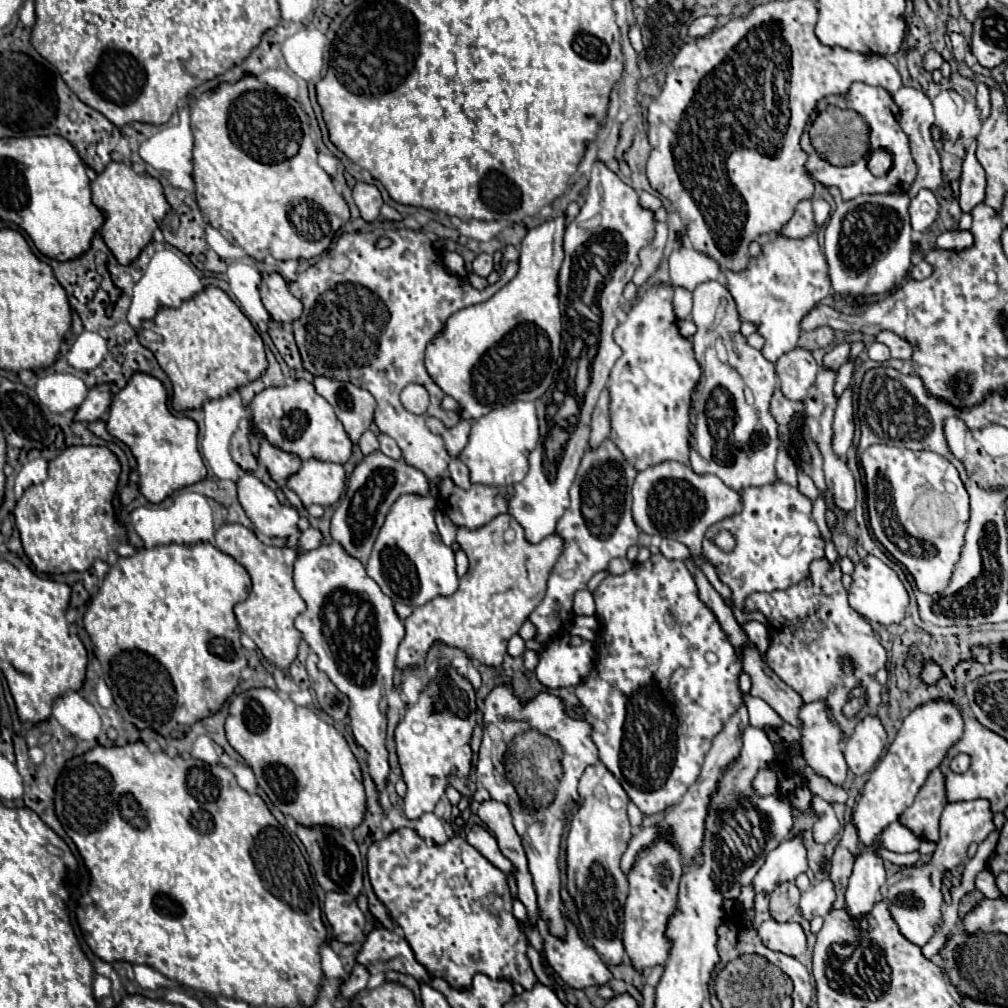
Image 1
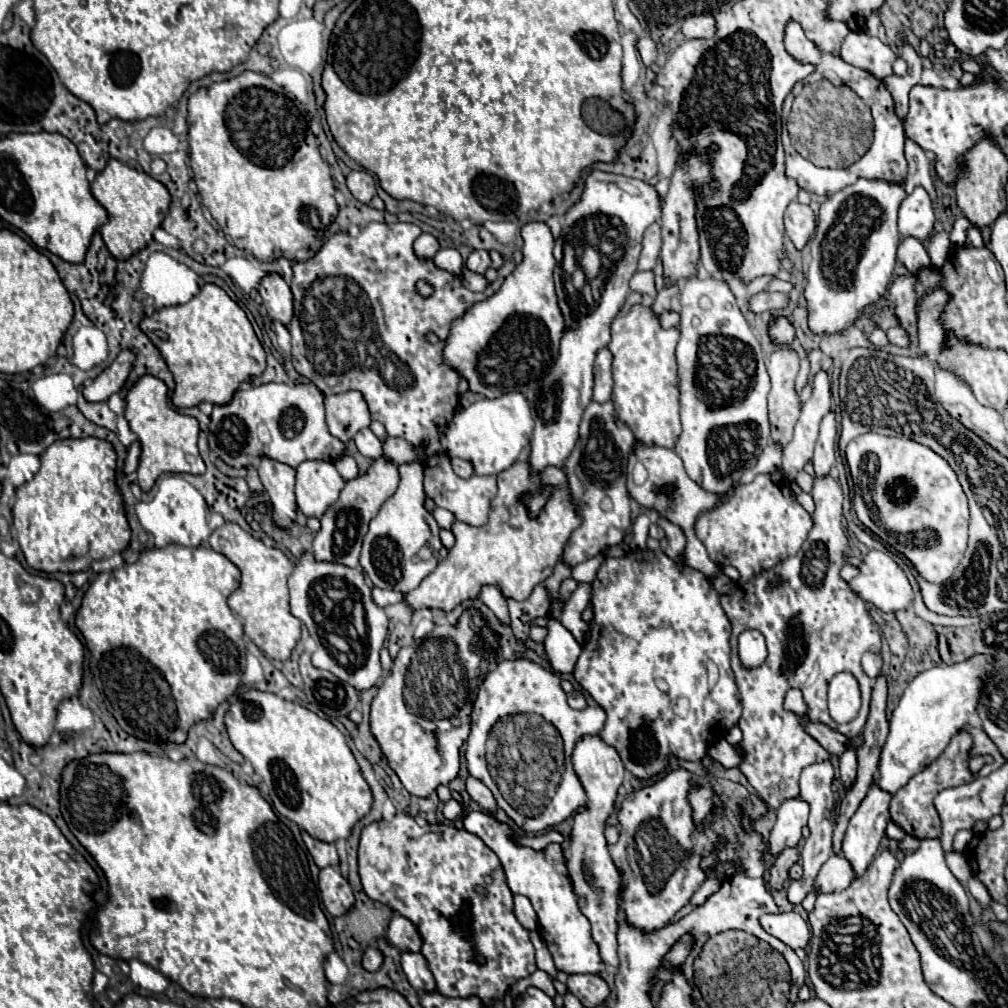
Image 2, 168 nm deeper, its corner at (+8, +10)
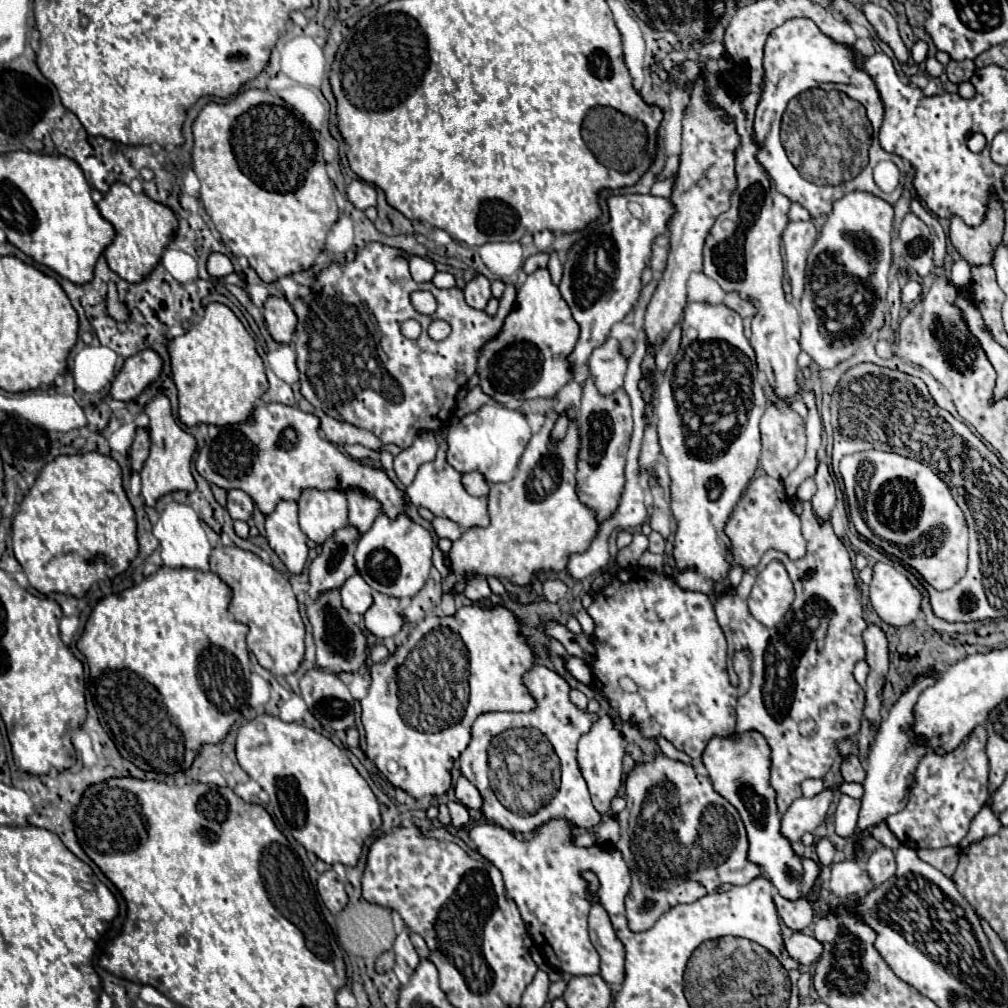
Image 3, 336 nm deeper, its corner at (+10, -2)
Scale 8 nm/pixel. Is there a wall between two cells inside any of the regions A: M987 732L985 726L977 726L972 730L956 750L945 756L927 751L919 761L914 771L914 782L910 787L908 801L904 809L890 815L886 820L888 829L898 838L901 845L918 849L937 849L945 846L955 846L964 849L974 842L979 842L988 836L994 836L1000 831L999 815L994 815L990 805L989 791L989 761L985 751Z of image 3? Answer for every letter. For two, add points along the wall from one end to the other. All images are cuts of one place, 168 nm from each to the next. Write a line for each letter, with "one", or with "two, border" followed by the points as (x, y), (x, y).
A: two, border (987, 805), (973, 817), (967, 832), (957, 843), (958, 846)

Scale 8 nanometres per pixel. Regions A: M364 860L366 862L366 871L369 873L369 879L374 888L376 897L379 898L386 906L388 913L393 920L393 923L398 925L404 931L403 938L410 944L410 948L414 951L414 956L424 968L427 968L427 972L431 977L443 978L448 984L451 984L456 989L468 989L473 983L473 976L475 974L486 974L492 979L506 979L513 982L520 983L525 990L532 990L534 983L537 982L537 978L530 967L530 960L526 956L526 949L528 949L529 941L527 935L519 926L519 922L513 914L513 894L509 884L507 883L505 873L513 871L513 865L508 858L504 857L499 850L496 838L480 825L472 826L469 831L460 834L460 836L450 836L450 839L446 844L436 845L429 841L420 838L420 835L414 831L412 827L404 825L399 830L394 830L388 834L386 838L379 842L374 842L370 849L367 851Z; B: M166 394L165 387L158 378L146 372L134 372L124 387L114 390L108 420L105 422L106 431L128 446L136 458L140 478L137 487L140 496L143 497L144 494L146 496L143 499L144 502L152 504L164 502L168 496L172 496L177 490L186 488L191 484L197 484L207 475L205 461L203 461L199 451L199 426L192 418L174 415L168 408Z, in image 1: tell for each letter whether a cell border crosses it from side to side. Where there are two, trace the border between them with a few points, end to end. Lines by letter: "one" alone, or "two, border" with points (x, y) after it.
A: two, border (463, 834), (464, 838), (471, 845), (504, 873)
B: one

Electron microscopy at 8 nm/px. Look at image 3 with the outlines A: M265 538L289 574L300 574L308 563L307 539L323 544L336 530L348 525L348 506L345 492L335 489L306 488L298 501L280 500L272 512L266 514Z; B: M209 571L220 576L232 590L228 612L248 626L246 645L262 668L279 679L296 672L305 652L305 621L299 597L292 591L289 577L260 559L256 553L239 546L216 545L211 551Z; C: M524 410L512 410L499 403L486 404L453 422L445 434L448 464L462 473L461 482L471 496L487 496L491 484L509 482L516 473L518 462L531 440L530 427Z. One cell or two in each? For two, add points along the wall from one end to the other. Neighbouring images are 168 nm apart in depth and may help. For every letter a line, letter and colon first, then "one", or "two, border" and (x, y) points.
A: two, border (297, 501), (298, 525), (307, 538)
B: one
C: two, border (463, 475), (467, 471), (477, 471), (486, 480), (488, 485)

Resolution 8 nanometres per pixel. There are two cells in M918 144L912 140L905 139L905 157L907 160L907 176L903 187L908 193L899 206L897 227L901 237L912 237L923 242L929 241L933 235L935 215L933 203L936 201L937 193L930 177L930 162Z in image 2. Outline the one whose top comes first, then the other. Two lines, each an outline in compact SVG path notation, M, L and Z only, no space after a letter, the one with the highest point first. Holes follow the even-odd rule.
M905 139L905 157L907 160L907 176L903 187L906 193L911 193L917 186L928 192L931 201L936 201L937 193L930 177L930 162L924 153L925 150L919 148L918 144L912 140Z
M920 186L907 194L898 211L897 227L902 238L929 241L935 223L933 203L928 192Z

